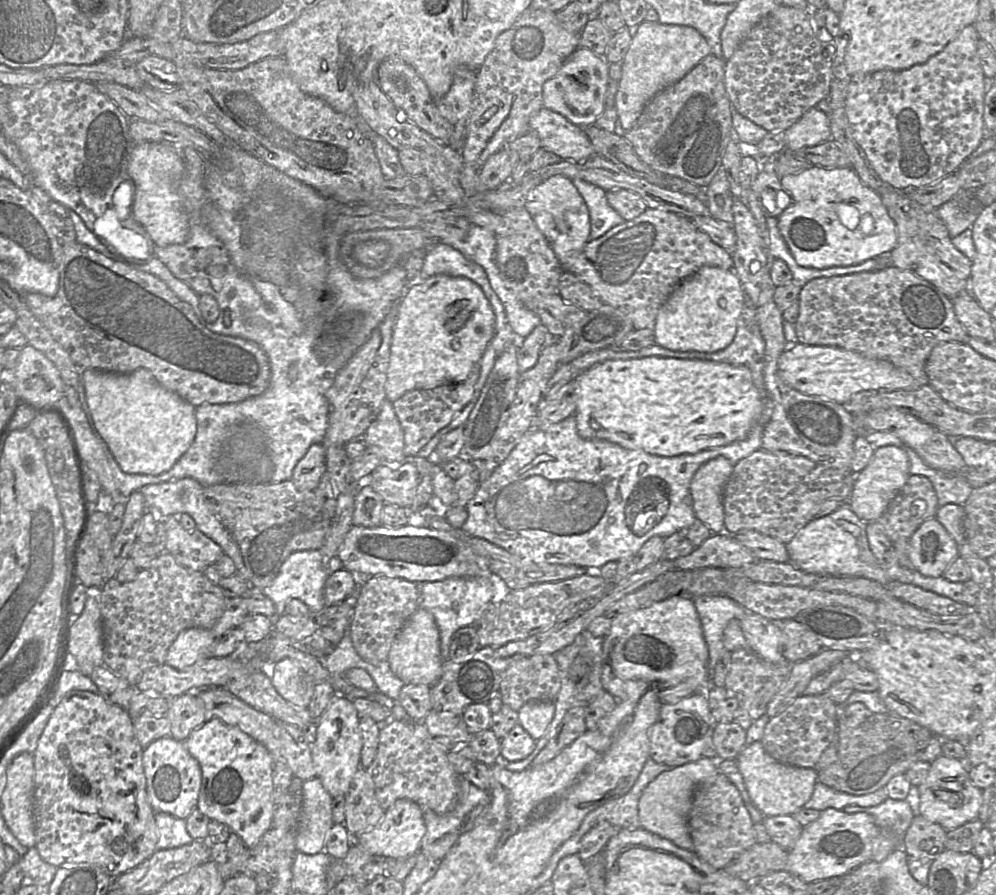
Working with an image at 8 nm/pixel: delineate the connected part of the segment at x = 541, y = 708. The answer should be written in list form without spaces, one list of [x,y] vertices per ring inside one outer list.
[[[529,701],[517,712],[518,724],[537,741],[545,734],[553,720],[555,705],[552,701]]]

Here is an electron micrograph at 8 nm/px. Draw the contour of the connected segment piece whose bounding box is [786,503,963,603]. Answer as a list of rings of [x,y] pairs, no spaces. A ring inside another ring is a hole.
[[[847,503],[842,504],[828,515],[812,518],[786,544],[789,562],[809,574],[860,576],[877,581],[882,585],[899,581],[962,603],[963,583],[961,582],[952,582],[942,576],[936,578],[923,576],[916,570],[901,566],[894,566],[889,571],[885,571],[870,550],[866,535],[866,524]]]

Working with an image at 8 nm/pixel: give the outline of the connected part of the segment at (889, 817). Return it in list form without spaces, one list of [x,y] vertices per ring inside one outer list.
[[[890,798],[877,806],[846,806],[842,811],[848,814],[867,813],[872,816],[878,828],[889,828],[902,837],[902,840],[915,816],[906,800]]]

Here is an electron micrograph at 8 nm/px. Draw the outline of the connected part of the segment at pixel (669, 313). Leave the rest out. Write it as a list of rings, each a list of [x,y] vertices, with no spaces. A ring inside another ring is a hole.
[[[703,266],[682,280],[660,308],[655,344],[672,351],[715,352],[733,340],[739,318],[745,311],[745,293],[737,275],[719,267]]]

